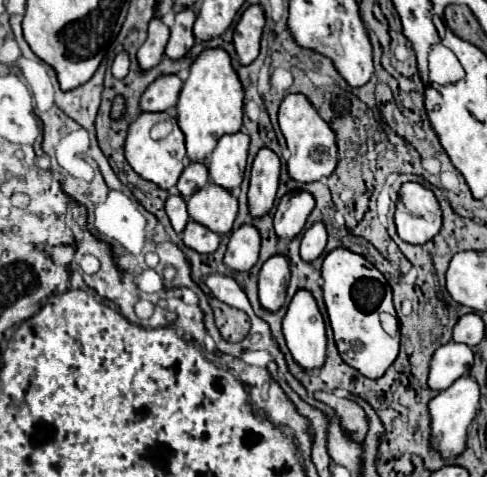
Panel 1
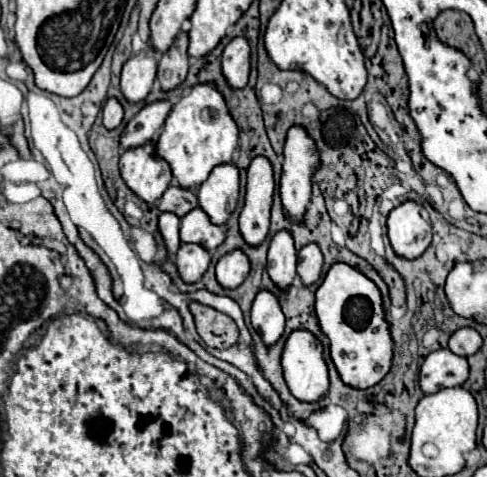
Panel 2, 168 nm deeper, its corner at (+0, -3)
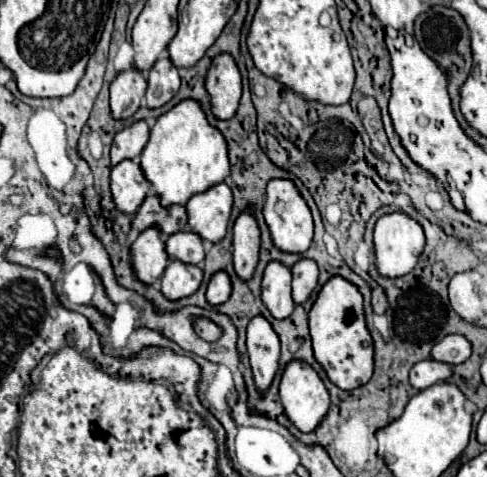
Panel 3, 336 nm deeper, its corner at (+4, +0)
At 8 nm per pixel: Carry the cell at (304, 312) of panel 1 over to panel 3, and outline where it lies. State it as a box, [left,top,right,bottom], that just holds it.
[279,360,329,432]

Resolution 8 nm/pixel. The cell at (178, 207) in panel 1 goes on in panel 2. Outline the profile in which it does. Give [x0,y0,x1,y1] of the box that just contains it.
[159,213,181,255]

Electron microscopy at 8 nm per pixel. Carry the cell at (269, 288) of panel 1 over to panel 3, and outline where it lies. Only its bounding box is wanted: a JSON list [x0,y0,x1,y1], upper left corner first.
[247,314,279,390]

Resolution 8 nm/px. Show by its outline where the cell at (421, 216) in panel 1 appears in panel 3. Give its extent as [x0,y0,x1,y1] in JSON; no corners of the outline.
[375,212,425,278]

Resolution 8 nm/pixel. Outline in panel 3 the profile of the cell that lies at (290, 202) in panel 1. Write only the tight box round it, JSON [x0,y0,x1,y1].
[261,260,295,318]

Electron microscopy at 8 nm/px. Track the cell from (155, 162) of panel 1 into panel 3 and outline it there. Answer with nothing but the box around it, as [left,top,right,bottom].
[111,160,151,214]

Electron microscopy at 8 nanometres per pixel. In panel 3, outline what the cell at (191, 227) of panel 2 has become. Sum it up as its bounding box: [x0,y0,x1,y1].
[167,230,205,264]

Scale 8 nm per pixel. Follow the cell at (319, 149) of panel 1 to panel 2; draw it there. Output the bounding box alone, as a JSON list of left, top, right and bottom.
[279,127,319,221]

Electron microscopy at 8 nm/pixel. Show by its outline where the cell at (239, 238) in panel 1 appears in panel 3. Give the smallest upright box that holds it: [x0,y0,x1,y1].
[207,270,231,304]

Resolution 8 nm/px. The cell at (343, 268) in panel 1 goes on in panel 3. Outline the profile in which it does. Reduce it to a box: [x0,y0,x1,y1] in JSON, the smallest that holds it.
[309,276,375,390]

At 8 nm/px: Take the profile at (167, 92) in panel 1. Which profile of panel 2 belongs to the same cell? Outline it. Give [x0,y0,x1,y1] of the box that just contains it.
[121,101,171,149]

